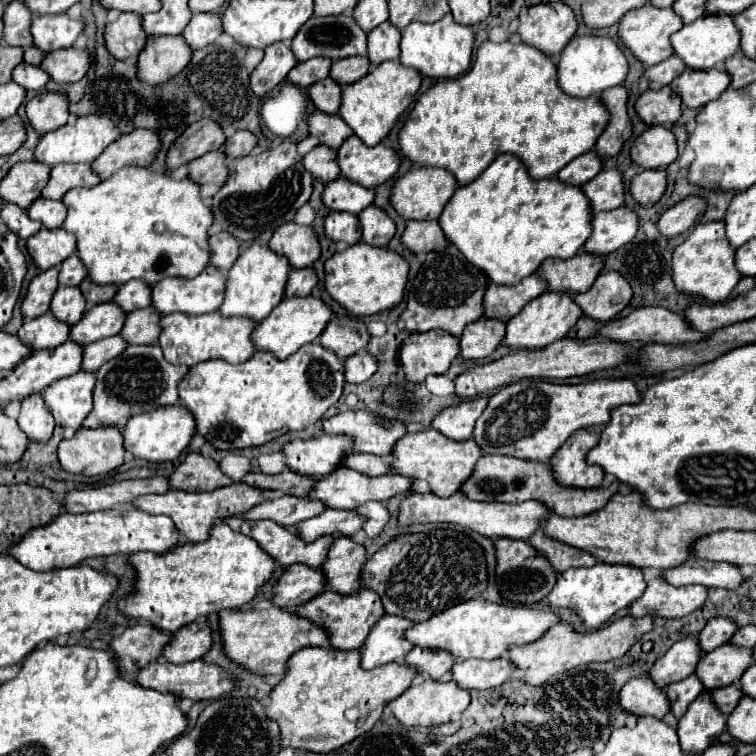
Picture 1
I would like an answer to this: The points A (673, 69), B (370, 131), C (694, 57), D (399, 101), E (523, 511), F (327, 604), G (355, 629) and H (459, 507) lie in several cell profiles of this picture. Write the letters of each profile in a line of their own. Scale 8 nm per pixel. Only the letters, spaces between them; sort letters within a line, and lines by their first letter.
A
B D
C
E H
F G

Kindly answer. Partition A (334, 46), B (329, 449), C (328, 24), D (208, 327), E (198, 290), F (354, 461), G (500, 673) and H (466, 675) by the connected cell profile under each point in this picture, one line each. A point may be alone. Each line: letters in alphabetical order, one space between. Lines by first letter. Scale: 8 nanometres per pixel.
A C
B
D
E
F
G H

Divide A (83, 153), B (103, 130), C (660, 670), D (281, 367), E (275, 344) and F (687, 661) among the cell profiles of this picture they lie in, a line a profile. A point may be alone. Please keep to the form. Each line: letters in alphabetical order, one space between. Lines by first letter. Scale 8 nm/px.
A B
C F
D
E

